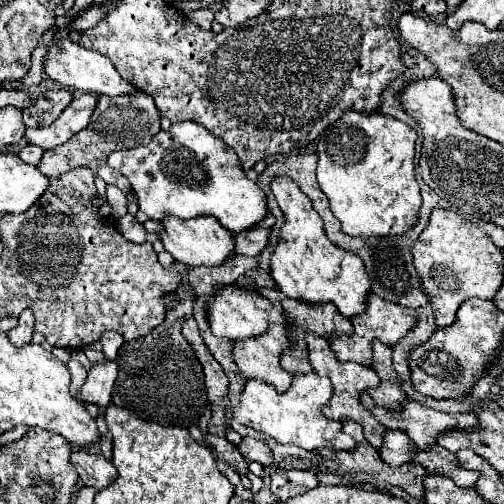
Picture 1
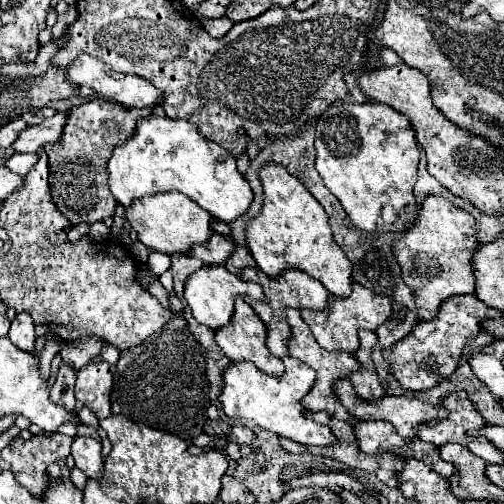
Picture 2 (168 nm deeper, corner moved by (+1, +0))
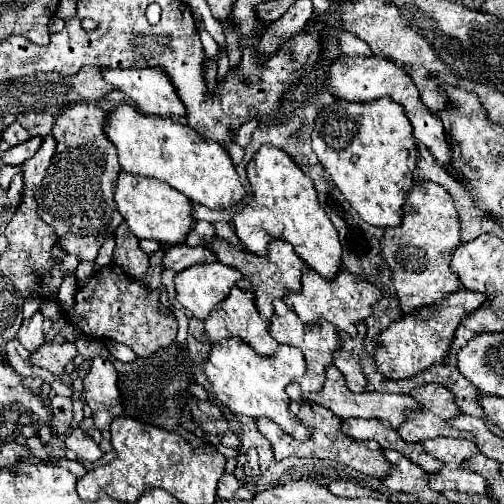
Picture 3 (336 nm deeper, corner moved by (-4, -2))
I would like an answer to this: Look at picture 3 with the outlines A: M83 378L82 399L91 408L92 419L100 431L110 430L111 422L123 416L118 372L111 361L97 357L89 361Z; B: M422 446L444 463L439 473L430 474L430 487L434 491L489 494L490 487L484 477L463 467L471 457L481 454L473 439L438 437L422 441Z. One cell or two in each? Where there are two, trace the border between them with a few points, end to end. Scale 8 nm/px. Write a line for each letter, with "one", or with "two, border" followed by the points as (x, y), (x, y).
A: one
B: one

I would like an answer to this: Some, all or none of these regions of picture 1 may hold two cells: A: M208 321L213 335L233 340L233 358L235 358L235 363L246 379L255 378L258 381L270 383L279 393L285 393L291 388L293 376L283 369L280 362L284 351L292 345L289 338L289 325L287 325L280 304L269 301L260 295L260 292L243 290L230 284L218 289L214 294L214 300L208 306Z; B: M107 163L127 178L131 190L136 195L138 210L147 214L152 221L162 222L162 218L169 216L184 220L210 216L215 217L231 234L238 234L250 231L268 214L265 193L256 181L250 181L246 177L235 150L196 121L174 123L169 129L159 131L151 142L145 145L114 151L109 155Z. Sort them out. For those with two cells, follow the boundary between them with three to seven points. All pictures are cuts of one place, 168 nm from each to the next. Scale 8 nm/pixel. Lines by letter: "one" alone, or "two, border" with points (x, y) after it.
A: two, border (286, 323), (273, 323), (259, 336), (233, 341)
B: one

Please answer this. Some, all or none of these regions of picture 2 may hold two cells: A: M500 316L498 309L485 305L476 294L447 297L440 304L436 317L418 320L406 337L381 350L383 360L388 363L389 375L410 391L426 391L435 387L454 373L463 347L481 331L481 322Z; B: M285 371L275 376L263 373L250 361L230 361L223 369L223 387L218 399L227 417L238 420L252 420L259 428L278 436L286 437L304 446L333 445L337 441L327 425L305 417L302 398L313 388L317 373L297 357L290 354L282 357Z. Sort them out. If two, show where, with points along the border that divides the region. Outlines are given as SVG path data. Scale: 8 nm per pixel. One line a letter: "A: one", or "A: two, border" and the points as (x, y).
A: one
B: one

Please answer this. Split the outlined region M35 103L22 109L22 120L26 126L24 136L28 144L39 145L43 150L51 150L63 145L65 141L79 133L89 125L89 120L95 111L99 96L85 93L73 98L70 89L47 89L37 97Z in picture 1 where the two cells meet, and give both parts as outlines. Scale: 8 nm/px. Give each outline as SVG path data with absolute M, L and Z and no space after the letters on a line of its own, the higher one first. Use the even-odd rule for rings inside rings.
M47 89L37 97L37 101L22 109L22 120L26 127L43 128L51 125L73 101L70 89Z
M85 93L75 97L53 123L43 128L26 127L24 136L28 144L39 145L43 150L51 150L63 145L65 141L89 125L99 96Z

